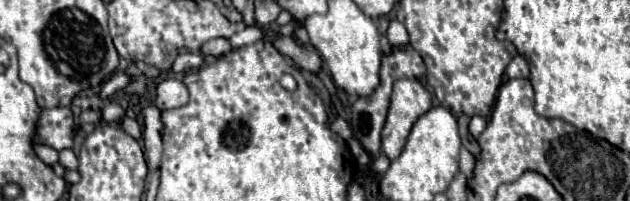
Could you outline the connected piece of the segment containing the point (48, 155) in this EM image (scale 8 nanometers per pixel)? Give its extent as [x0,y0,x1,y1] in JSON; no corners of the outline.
[34,145,58,165]

